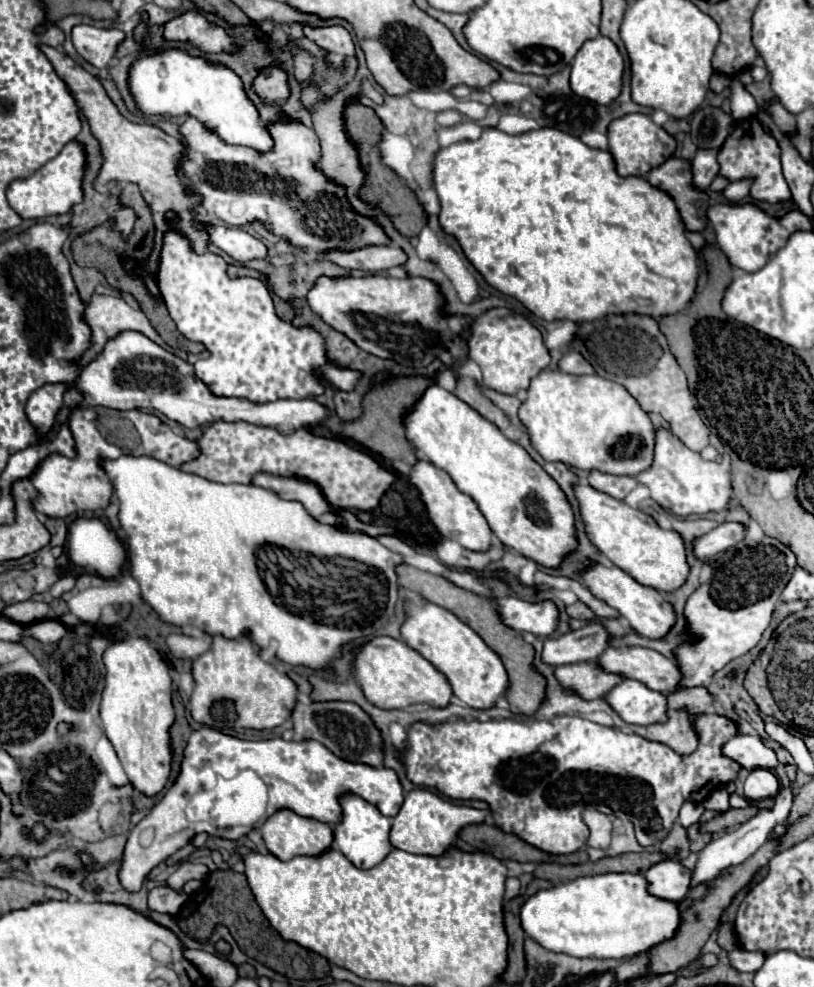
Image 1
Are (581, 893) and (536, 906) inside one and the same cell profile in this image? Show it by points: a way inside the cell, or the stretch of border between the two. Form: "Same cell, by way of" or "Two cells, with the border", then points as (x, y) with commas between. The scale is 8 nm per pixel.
Same cell, by way of (560, 902)

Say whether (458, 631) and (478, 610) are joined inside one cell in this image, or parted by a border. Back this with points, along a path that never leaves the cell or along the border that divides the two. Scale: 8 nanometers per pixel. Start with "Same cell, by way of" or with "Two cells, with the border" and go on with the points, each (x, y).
Two cells, with the border (428, 603), (437, 604), (446, 608), (446, 610), (450, 610), (462, 622), (468, 624), (502, 658), (510, 679), (510, 688), (507, 689), (505, 696)

